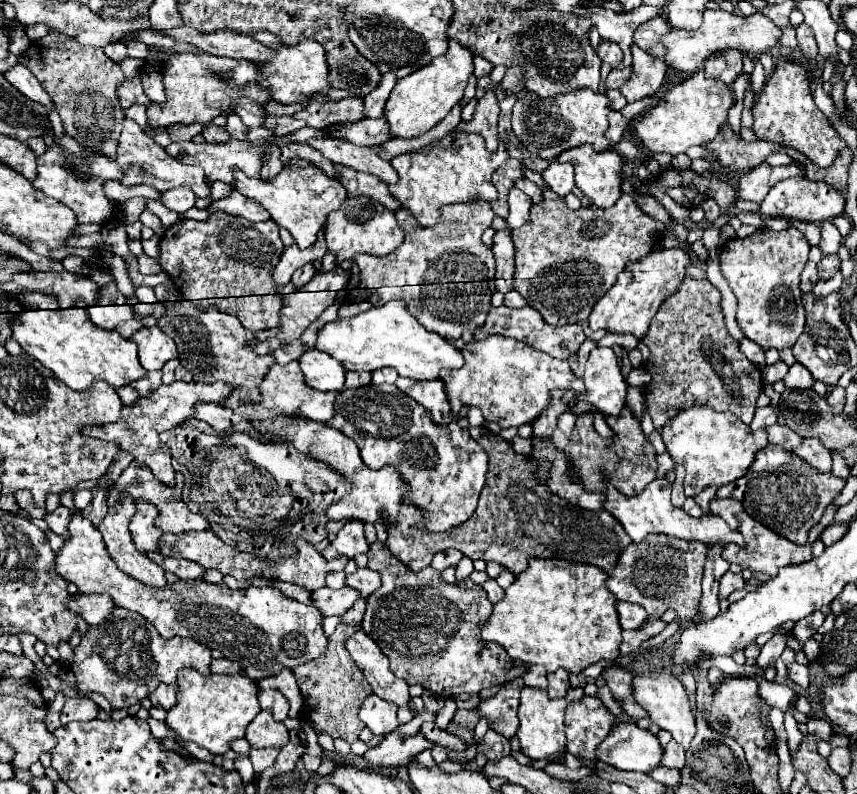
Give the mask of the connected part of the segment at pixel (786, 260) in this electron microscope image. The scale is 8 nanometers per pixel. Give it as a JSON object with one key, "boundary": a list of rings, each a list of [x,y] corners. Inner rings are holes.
{"boundary":[[[761,228],[745,240],[735,238],[727,242],[719,254],[721,272],[737,296],[737,324],[743,334],[763,350],[791,348],[803,334],[805,308],[801,304],[799,276],[807,262],[807,254],[809,242],[797,228],[783,232]]]}

